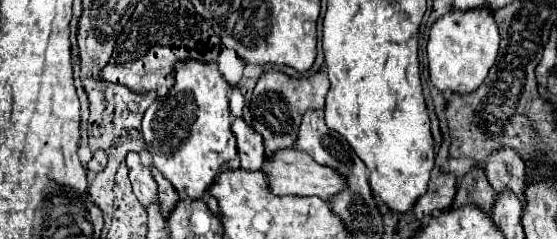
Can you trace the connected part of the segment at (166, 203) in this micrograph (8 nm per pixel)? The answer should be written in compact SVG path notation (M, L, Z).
M149 164L149 170L159 186L159 204L161 204L161 212L163 216L169 216L169 212L175 208L179 196L177 190L173 188L173 184L169 184L169 180L165 180L165 176L161 176L161 172L157 172L157 168L153 168L153 164Z

